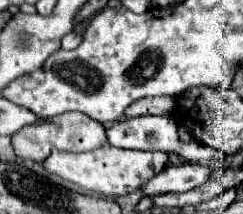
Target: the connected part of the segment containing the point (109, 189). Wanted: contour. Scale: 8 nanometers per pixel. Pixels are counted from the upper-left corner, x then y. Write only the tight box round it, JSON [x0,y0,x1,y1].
[44,144,168,196]

